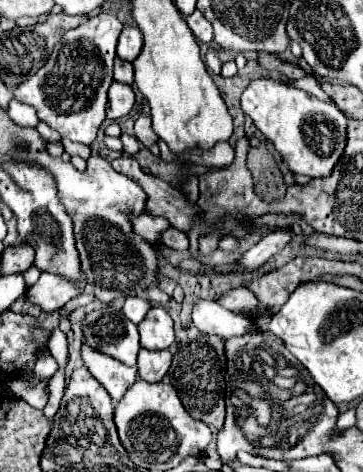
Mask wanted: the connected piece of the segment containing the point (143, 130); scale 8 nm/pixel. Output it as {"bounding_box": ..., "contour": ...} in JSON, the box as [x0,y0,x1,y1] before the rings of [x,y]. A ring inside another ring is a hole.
{"bounding_box":[135,102,157,148],"contour":[[[145,102],[143,110],[141,110],[141,116],[135,120],[135,136],[139,138],[139,142],[145,146],[145,148],[151,148],[153,144],[157,144],[157,134],[153,132],[151,128],[151,114],[149,114],[149,106]]]}

